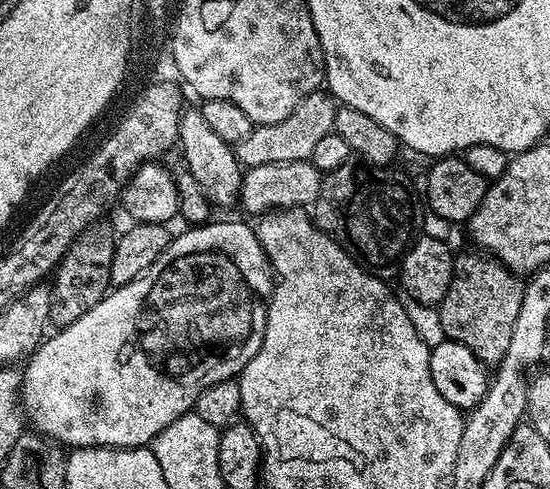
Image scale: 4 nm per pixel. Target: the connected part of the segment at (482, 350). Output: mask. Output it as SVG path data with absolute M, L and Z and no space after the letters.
M481 250L473 251L455 255L452 286L448 286L448 294L444 294L437 309L449 339L468 346L480 363L497 366L512 339L512 326L524 298L524 284L501 260Z

